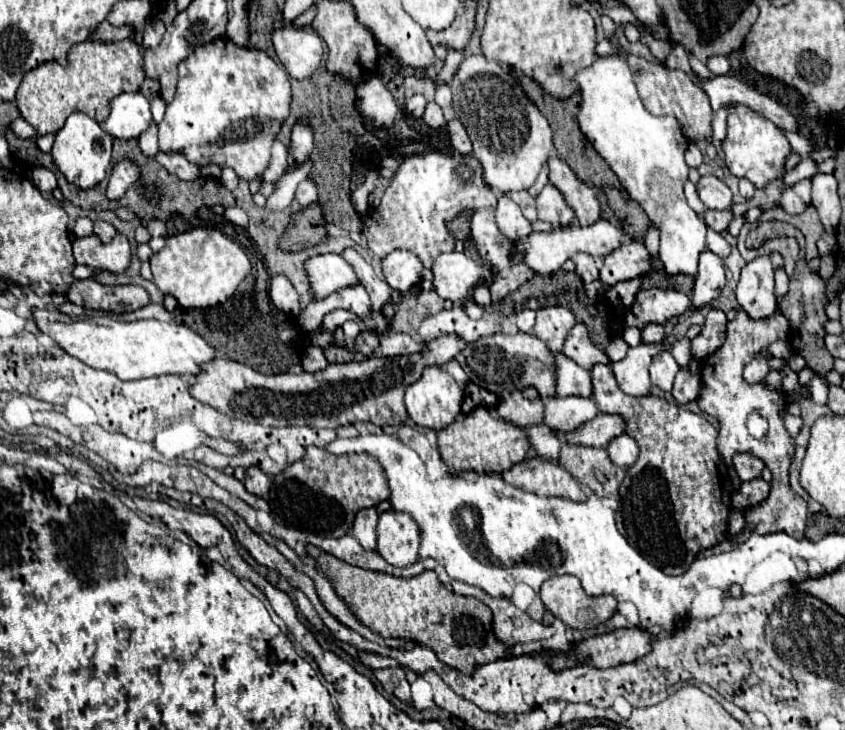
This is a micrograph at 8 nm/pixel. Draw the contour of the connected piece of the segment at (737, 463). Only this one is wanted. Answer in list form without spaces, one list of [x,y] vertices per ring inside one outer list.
[[[737,452],[733,456],[733,466],[735,466],[735,470],[737,470],[737,474],[739,474],[739,478],[743,482],[761,476],[761,470],[765,468],[763,460],[757,458],[757,456],[753,456],[751,452]]]

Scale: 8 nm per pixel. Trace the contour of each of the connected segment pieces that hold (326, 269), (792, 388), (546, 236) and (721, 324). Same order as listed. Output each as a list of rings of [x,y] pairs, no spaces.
[[[315,254],[303,262],[313,300],[323,300],[345,284],[355,284],[353,268],[339,254]]]
[[[787,364],[781,368],[781,376],[783,376],[783,388],[785,388],[787,392],[795,392],[795,394],[807,398],[807,390],[805,390],[805,386],[799,386],[799,382],[797,382],[797,374],[795,374]]]
[[[597,220],[589,226],[567,226],[567,228],[555,228],[551,232],[531,232],[529,236],[515,242],[515,252],[523,254],[523,262],[537,274],[553,274],[561,268],[561,264],[567,258],[573,258],[579,252],[591,254],[595,258],[605,258],[613,248],[621,246],[627,240],[627,236],[621,232],[621,228],[613,226],[607,220]]]
[[[715,308],[709,310],[701,334],[691,340],[691,354],[699,360],[711,356],[725,342],[725,326],[727,326],[725,312]]]

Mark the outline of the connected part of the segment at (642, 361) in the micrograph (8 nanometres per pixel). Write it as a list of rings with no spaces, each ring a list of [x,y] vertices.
[[[641,342],[639,346],[629,348],[629,352],[623,360],[611,364],[613,376],[625,394],[631,394],[631,396],[649,394],[649,388],[651,388],[649,364],[651,364],[651,356],[657,354],[659,350],[663,350],[661,344],[643,344]]]

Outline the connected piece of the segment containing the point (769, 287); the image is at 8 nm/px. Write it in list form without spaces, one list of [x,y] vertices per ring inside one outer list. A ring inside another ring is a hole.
[[[759,256],[741,268],[735,294],[741,308],[757,320],[775,312],[775,280],[769,256]]]

